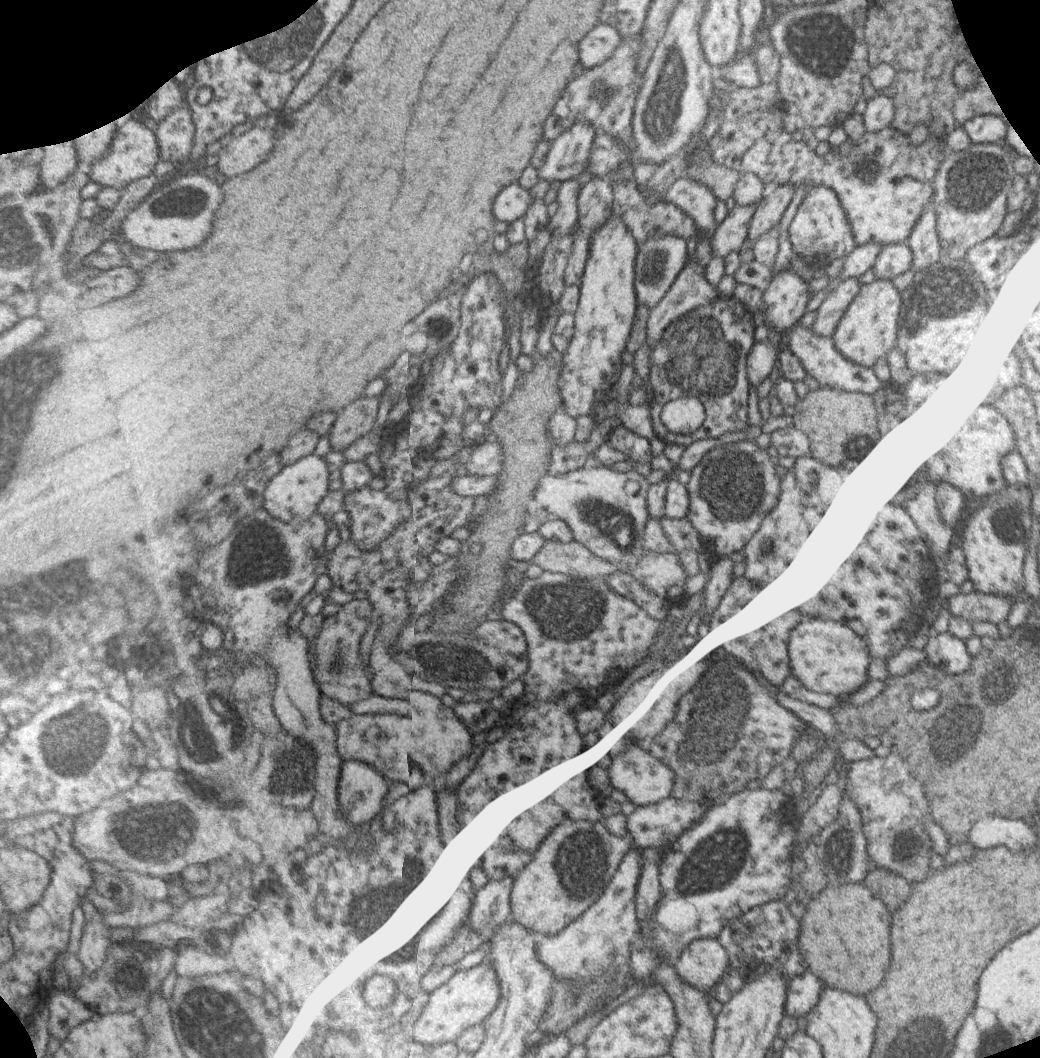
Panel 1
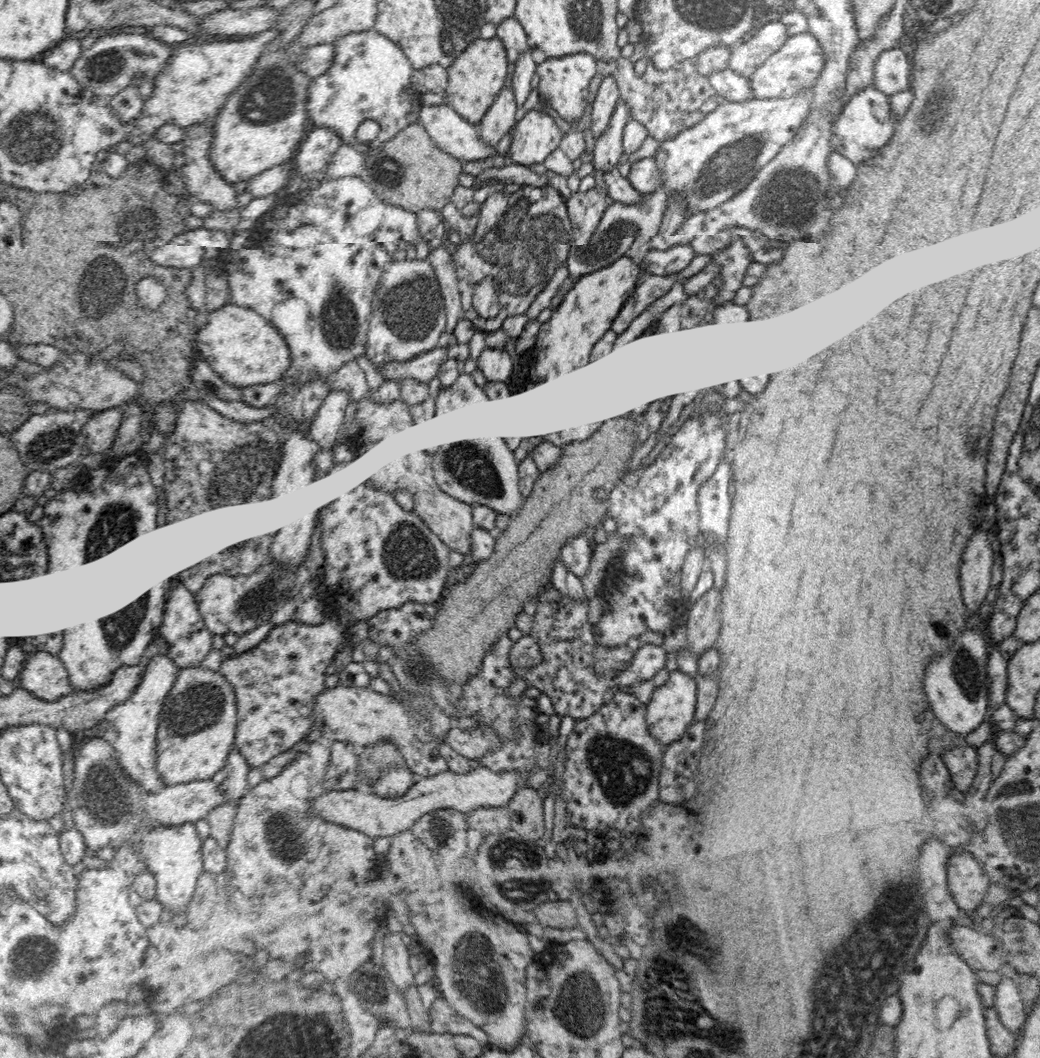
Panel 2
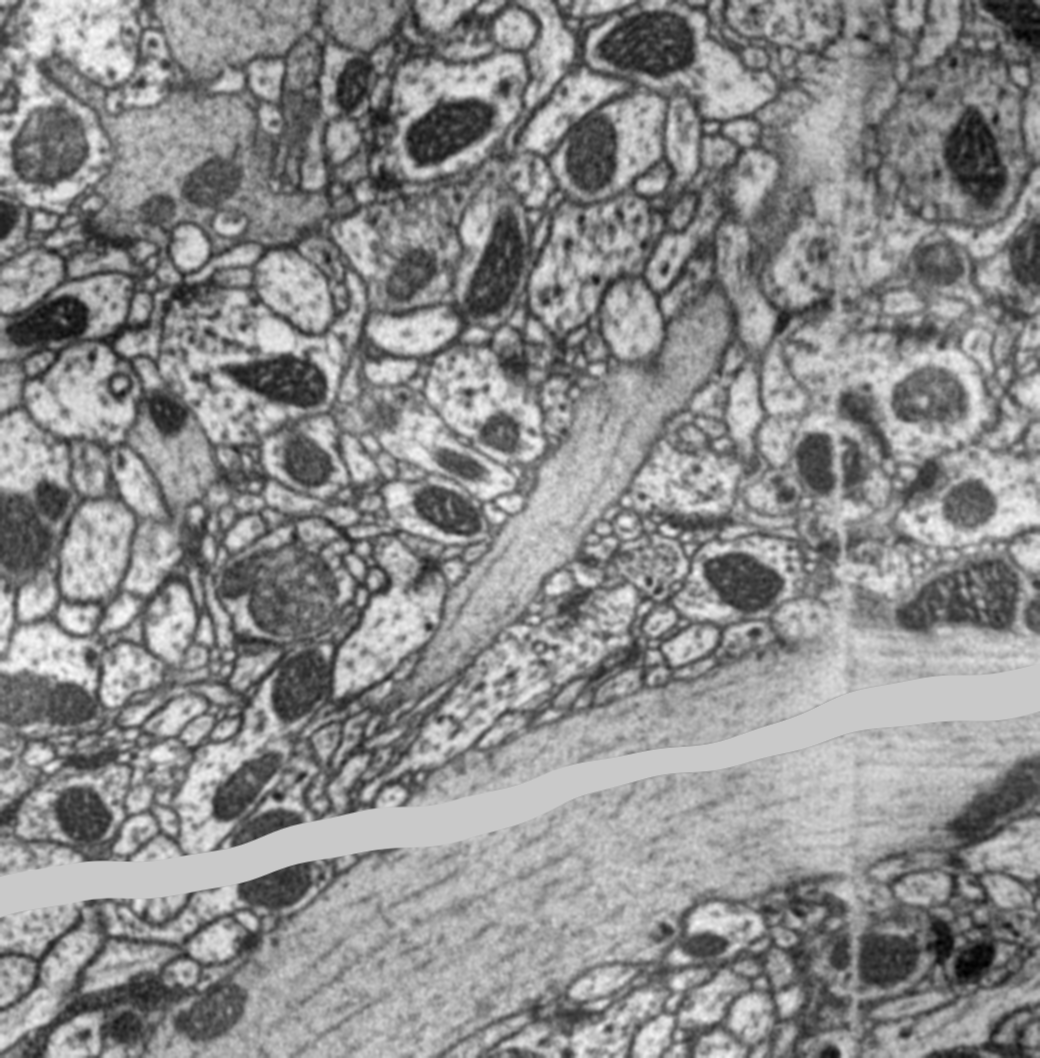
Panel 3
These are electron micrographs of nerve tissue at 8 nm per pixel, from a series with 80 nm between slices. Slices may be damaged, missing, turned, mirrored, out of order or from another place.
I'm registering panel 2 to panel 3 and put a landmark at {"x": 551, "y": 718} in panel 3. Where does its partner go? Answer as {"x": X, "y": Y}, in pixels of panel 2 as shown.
{"x": 721, "y": 533}

